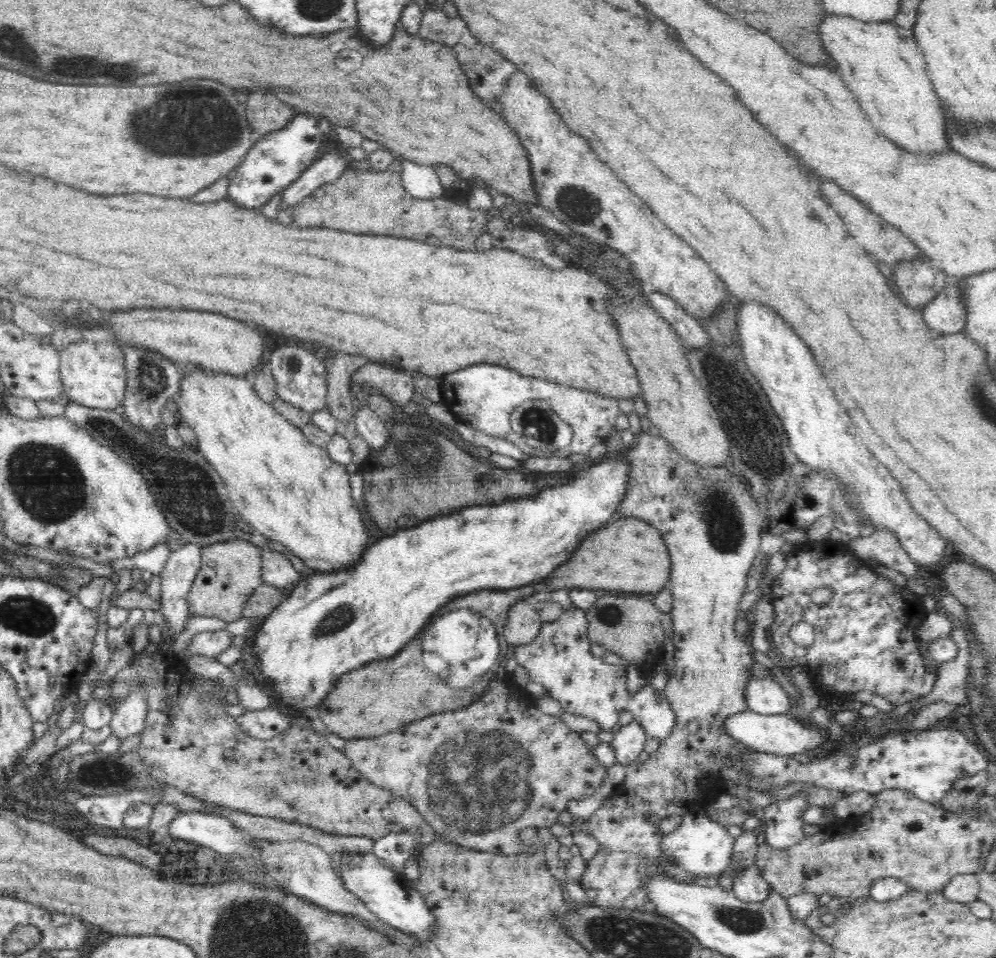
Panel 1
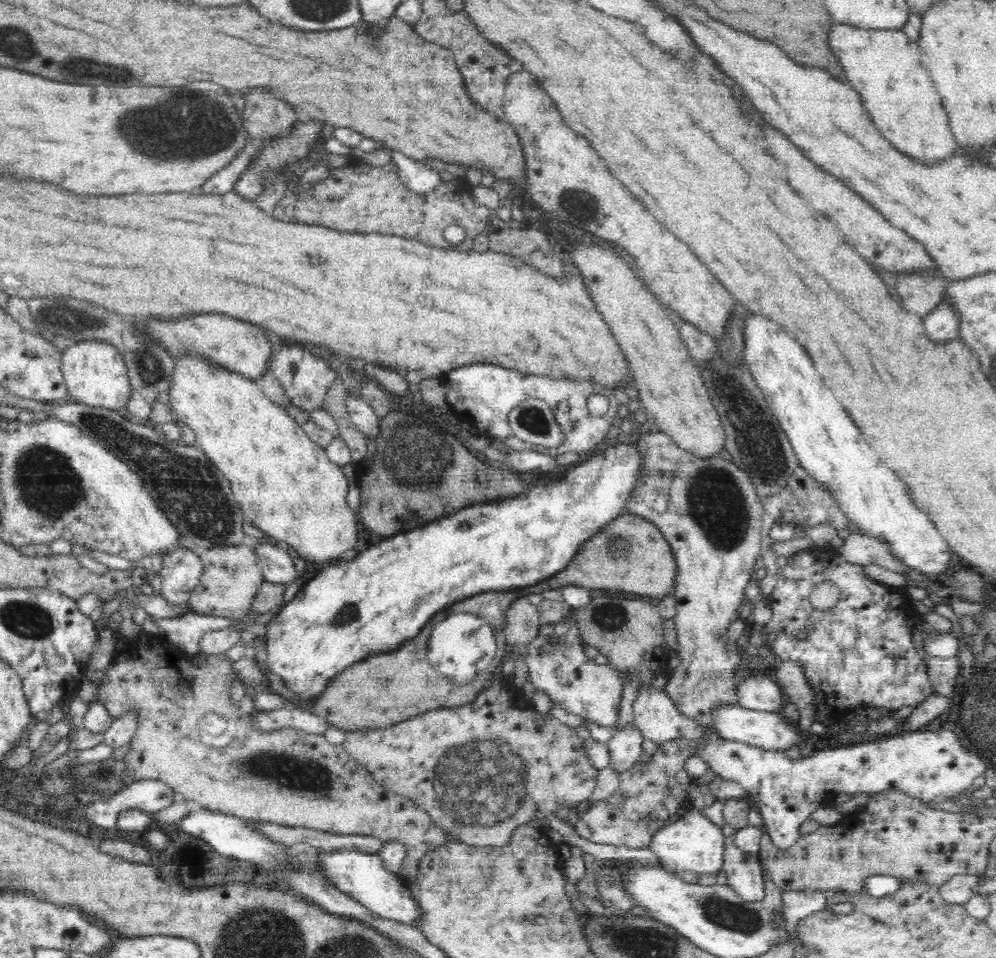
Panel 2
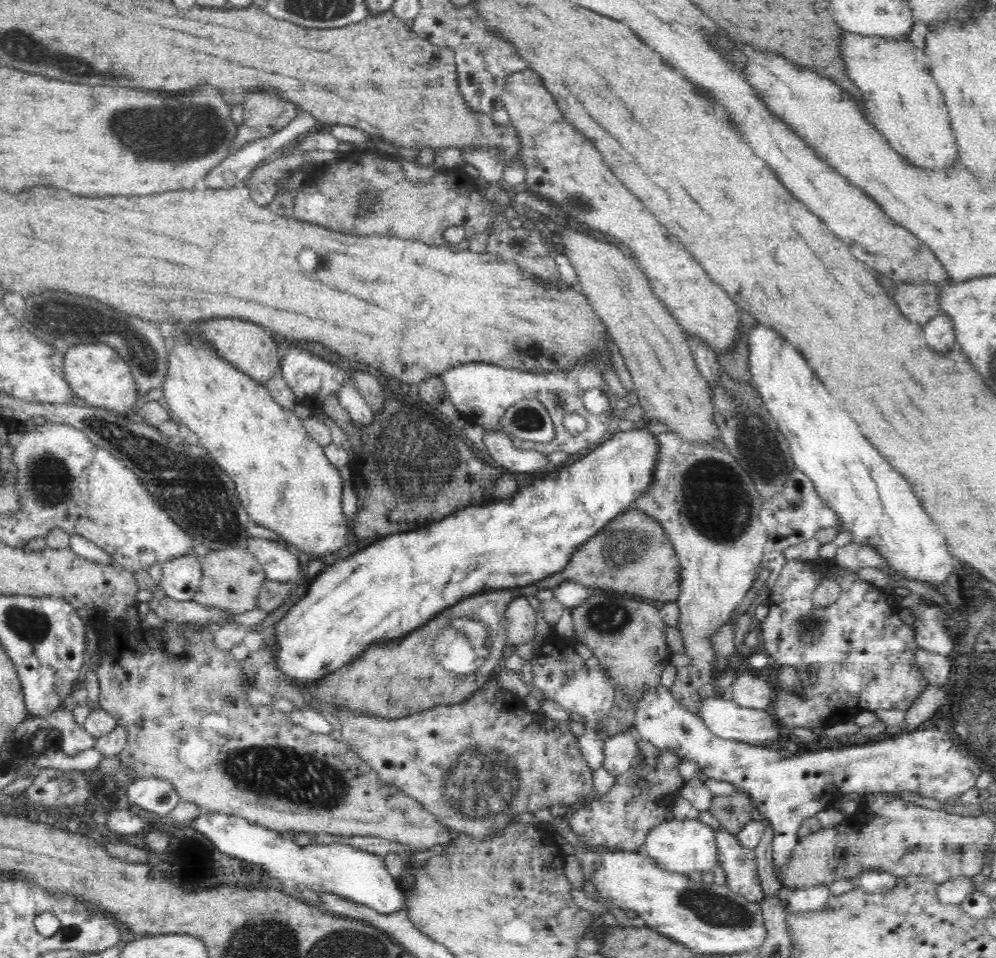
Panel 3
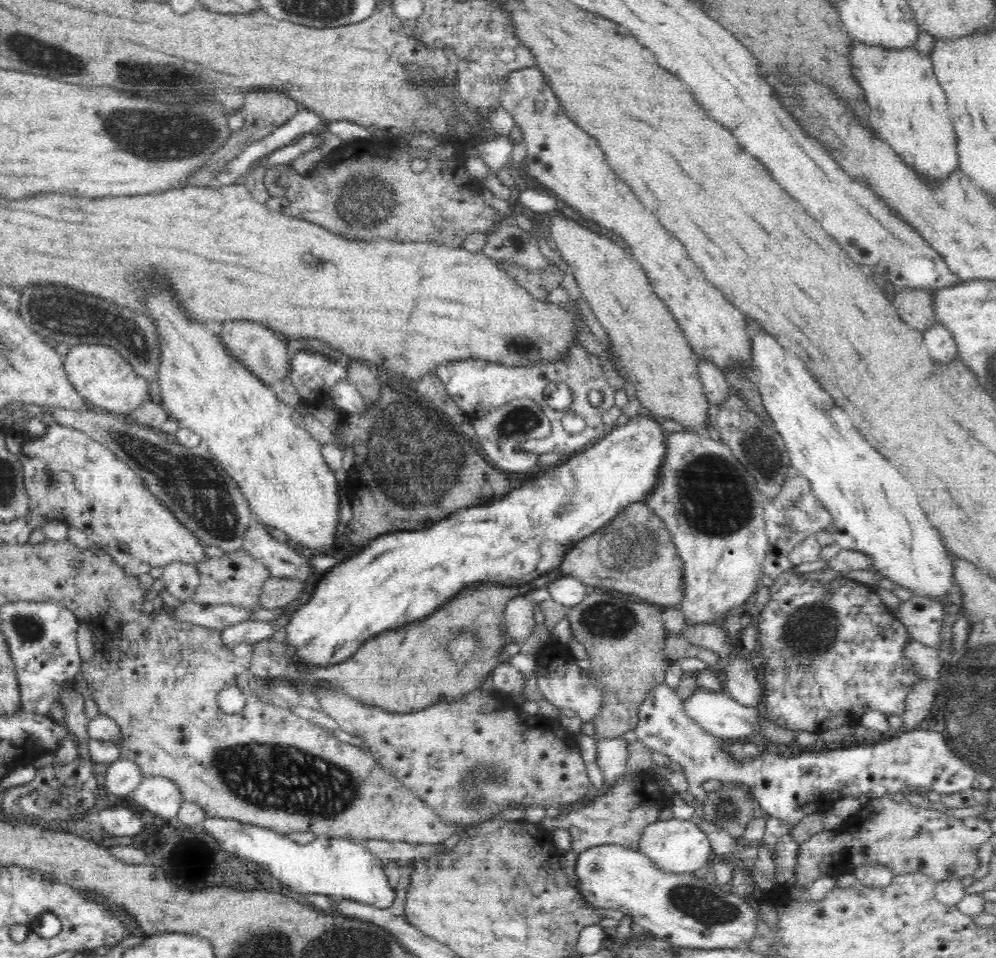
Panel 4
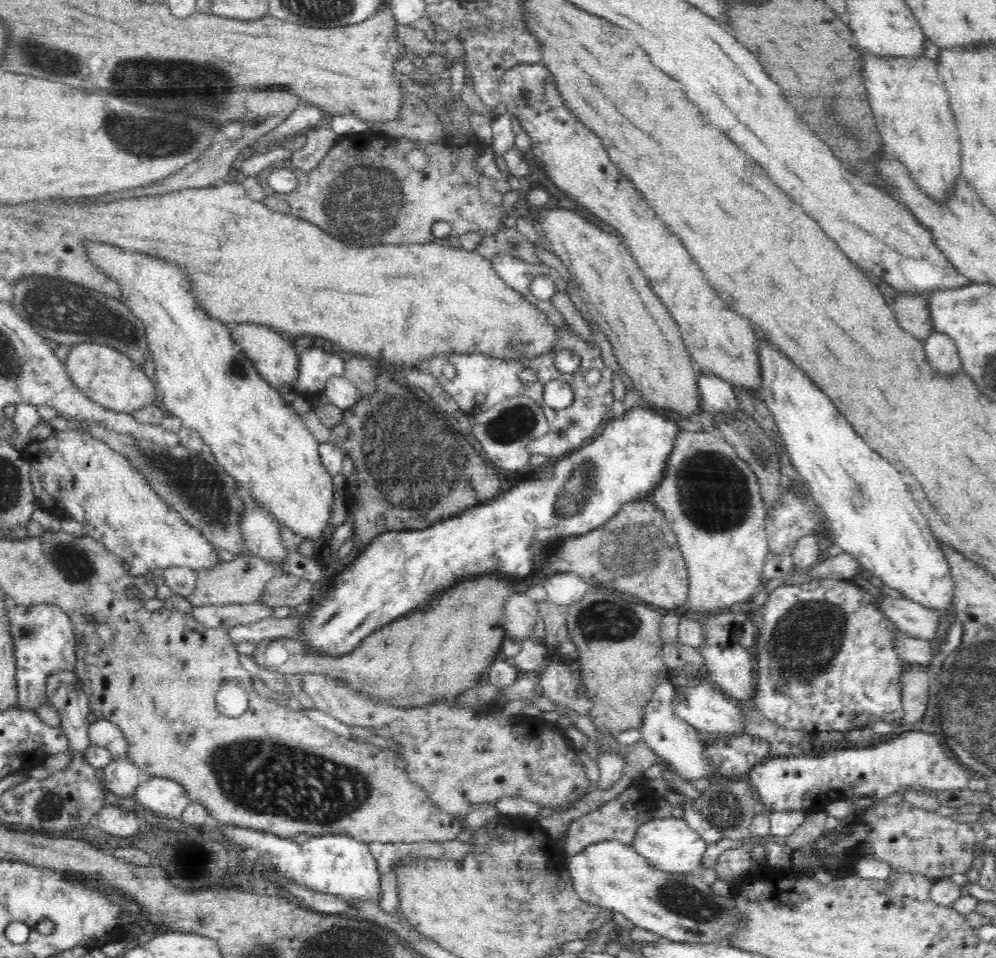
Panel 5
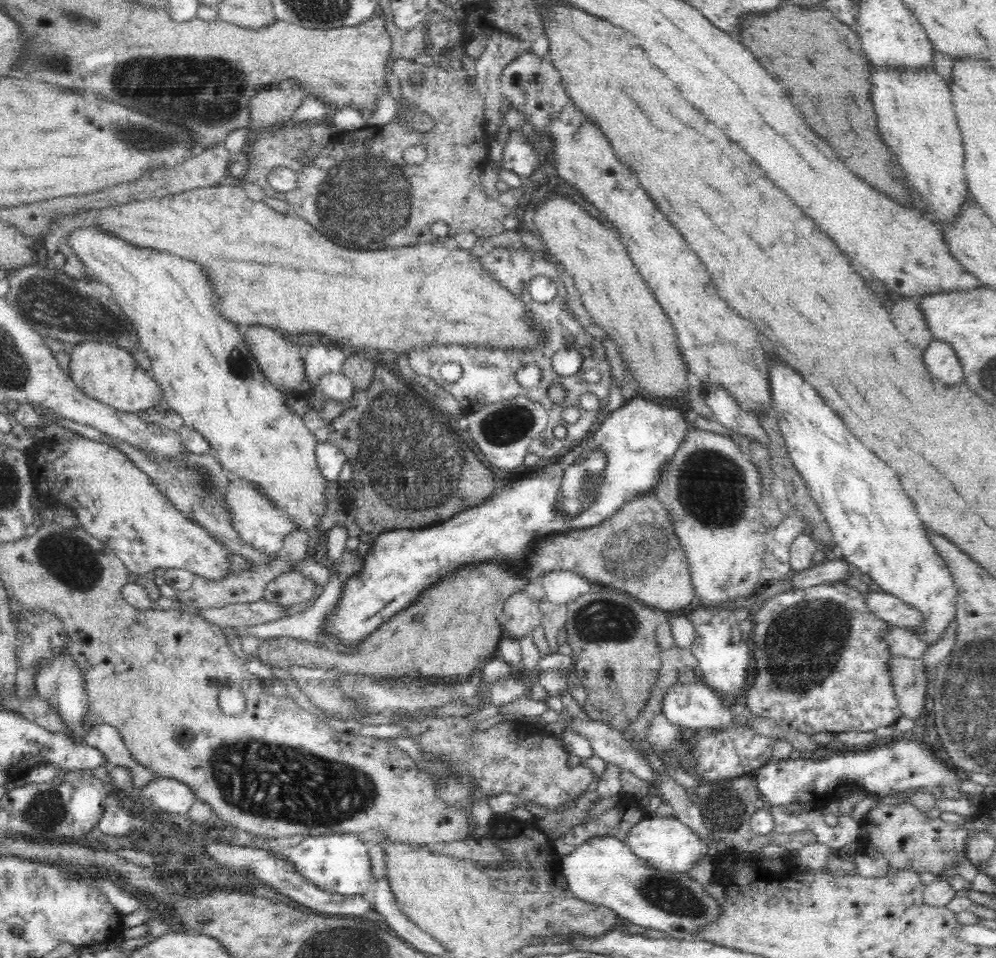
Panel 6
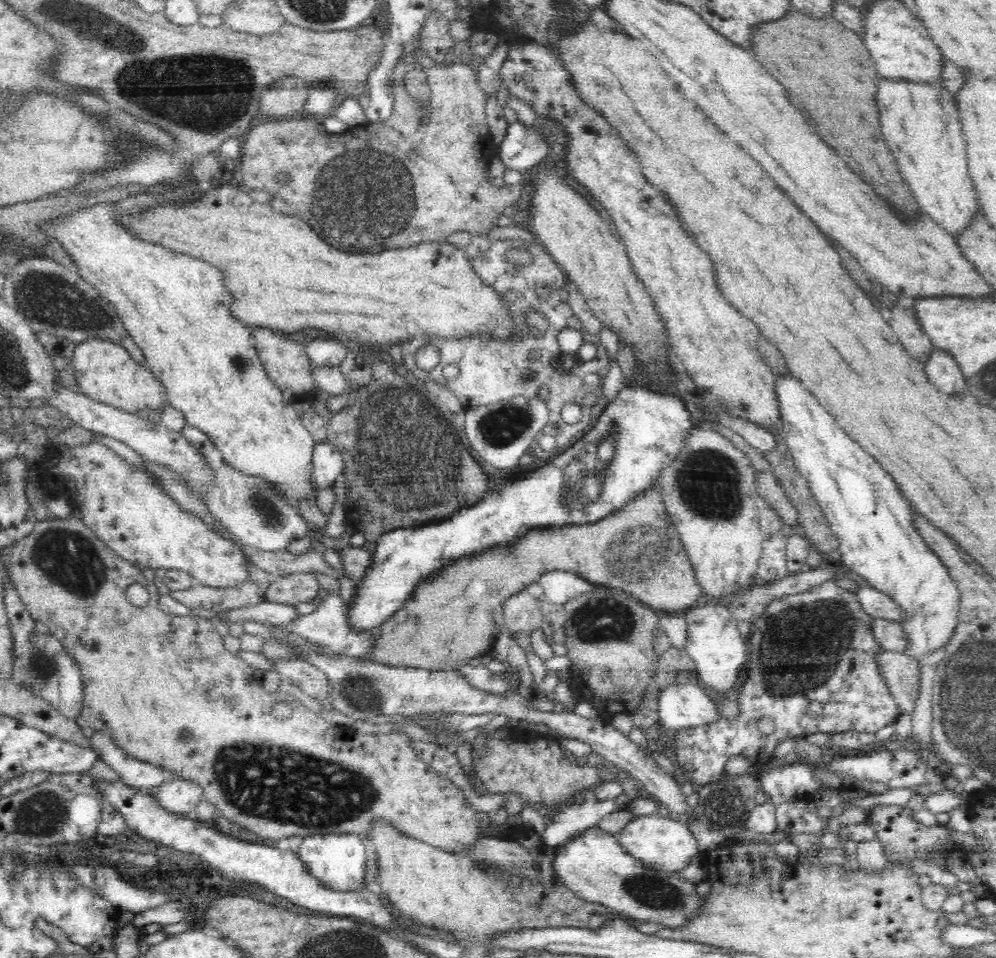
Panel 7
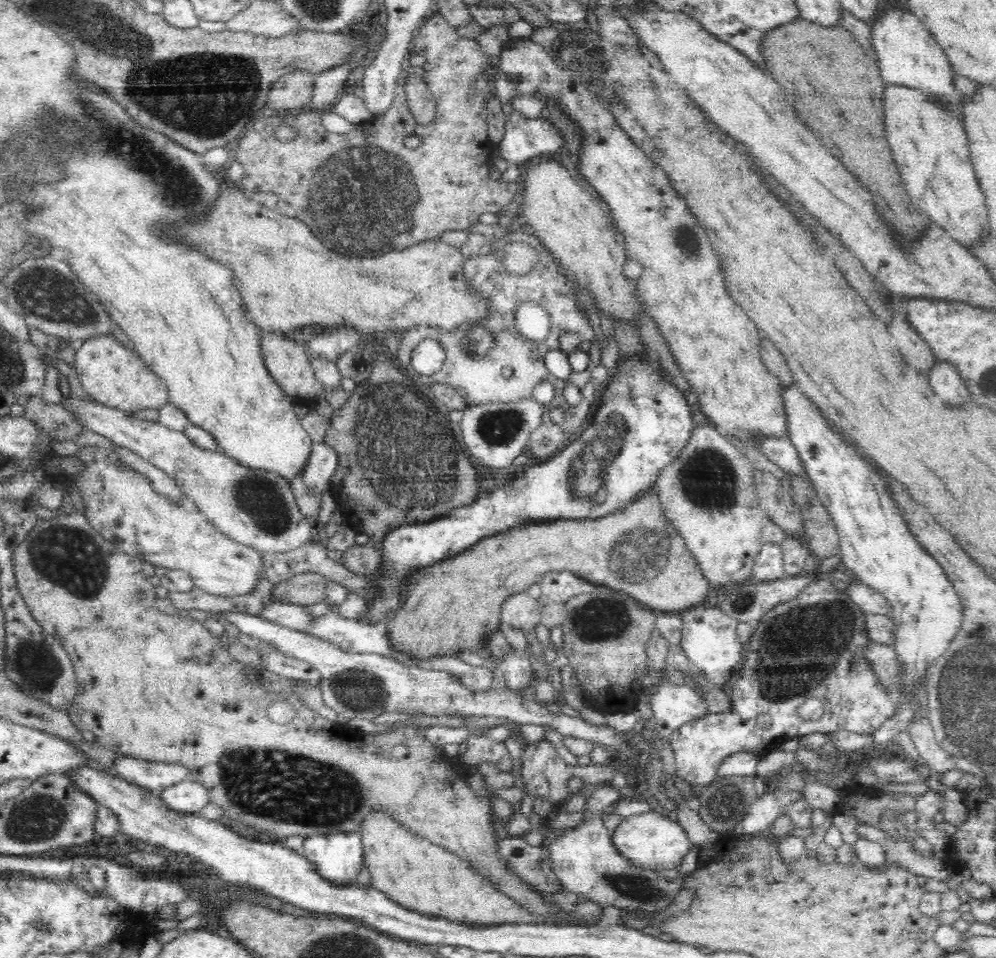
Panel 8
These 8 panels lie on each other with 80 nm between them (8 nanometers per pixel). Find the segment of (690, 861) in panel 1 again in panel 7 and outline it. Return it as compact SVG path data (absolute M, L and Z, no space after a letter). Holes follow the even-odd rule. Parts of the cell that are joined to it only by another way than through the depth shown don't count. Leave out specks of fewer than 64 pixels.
M657 812L630 820L616 837L628 854L640 859L651 870L661 870L665 873L678 872L690 864L693 856L701 854L698 841L694 838L687 824L678 821L676 817L664 818L664 816L659 816Z

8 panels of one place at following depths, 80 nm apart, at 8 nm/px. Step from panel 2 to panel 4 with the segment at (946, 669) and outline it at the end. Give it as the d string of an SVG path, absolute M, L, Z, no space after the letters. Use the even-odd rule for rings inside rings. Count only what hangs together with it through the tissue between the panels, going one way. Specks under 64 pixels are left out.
M912 641L904 645L903 653L914 664L920 678L937 680L942 676L942 666L945 662L941 662L938 658L938 649Z

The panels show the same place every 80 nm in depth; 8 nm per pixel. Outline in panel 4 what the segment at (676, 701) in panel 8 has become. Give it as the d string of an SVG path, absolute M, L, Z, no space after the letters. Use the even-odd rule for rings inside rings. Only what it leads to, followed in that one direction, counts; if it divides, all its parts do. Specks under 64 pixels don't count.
M700 687L688 698L681 699L684 714L697 722L706 732L722 739L744 740L759 739L759 715L764 715L761 708L744 706L724 691L712 692L710 689Z

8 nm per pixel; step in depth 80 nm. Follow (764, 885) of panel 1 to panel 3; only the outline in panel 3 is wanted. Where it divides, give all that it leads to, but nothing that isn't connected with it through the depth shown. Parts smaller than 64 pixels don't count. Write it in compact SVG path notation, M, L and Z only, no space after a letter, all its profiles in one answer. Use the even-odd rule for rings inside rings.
M725 829L715 830L717 862L727 876L727 886L750 902L759 903L764 892L758 880L755 850L742 847L736 835Z

